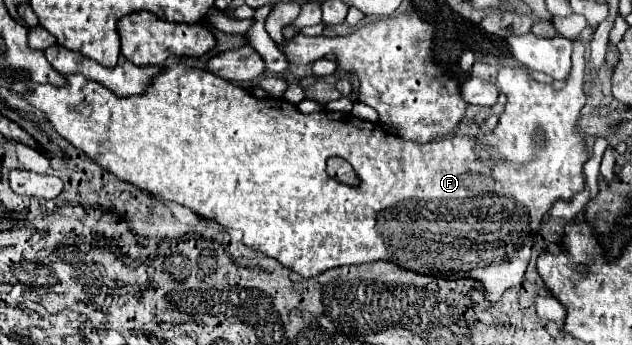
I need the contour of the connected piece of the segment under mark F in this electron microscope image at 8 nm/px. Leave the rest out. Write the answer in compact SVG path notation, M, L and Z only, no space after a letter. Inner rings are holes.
M575 42L572 53L572 72L567 85L563 89L555 89L547 83L537 83L527 67L501 67L497 73L497 85L507 97L507 105L503 115L499 117L499 125L491 135L485 135L481 143L485 145L471 145L471 139L465 135L451 135L445 139L437 139L433 143L421 145L421 143L411 143L403 141L387 131L383 131L377 123L369 123L363 119L353 117L351 113L333 113L333 111L319 111L305 115L301 113L293 103L281 99L281 97L263 97L257 99L249 95L243 87L225 81L221 77L215 77L203 69L193 69L183 63L169 63L161 69L161 75L155 77L155 81L145 87L145 93L141 95L129 95L129 97L117 97L113 91L107 91L101 83L95 83L83 75L69 75L67 83L63 87L53 87L53 85L37 85L35 89L27 89L21 93L21 97L35 109L43 111L47 121L55 127L55 131L65 137L73 147L81 149L89 159L93 159L97 165L107 169L109 173L117 175L119 179L135 185L141 191L147 191L151 195L159 195L165 201L175 201L179 205L185 205L193 209L197 215L207 217L217 221L219 225L227 229L239 229L243 231L243 243L279 259L285 267L293 269L301 277L315 277L327 269L341 267L341 265L353 265L353 263L371 263L371 261L391 261L397 263L399 267L417 271L417 273L429 273L429 275L447 275L449 279L457 277L471 277L477 279L485 285L487 299L497 301L505 289L515 287L521 283L525 267L529 263L531 255L531 245L533 245L533 235L539 231L541 219L549 213L551 205L555 199L571 199L575 193L579 193L585 185L583 179L583 163L589 159L587 149L583 147L583 137L579 131L575 131L575 123L579 119L579 111L585 105L585 93L583 92L584 76L586 69L585 45L582 42ZM329 157L341 157L345 159L353 171L357 173L359 185L361 187L349 187L341 185L335 179L331 179L325 173L325 161Z

